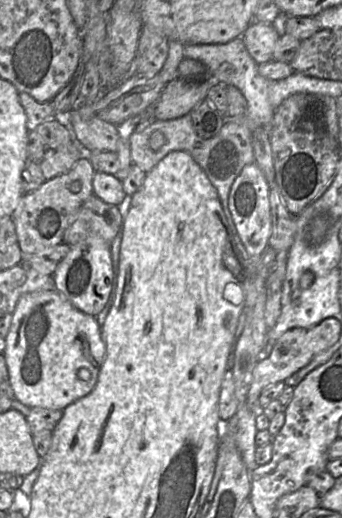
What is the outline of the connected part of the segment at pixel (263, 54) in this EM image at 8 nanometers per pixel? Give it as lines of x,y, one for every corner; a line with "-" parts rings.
253,21
241,38
250,56
260,65
273,60
280,36
272,24

